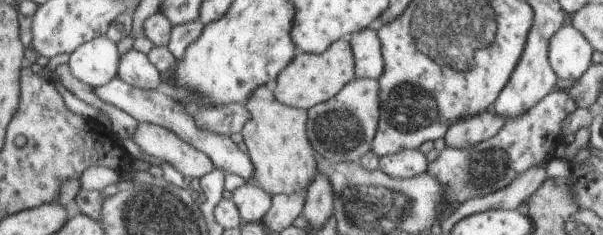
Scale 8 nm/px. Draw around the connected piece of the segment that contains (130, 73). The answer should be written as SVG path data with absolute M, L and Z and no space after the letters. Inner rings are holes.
M133 47L121 55L118 77L142 89L155 90L162 82L161 73L150 63L148 56Z

